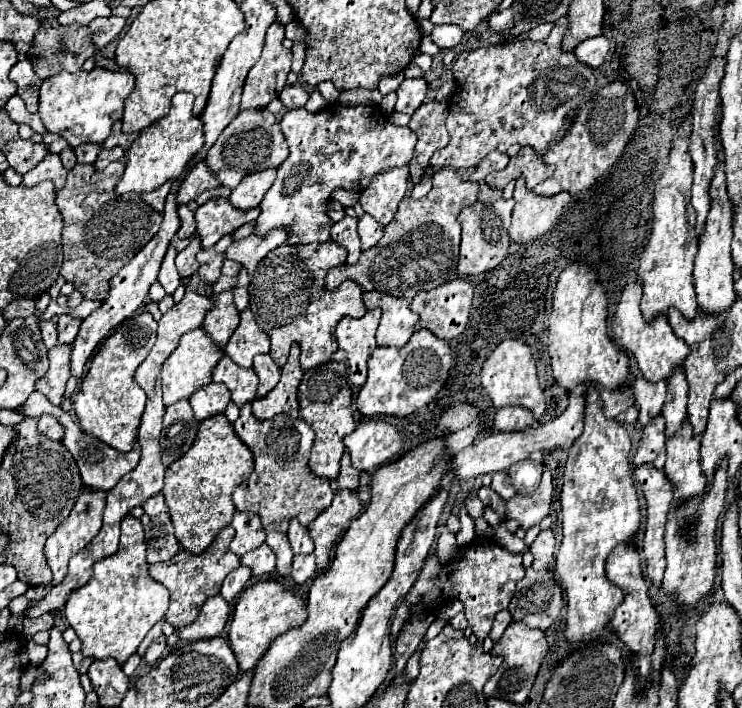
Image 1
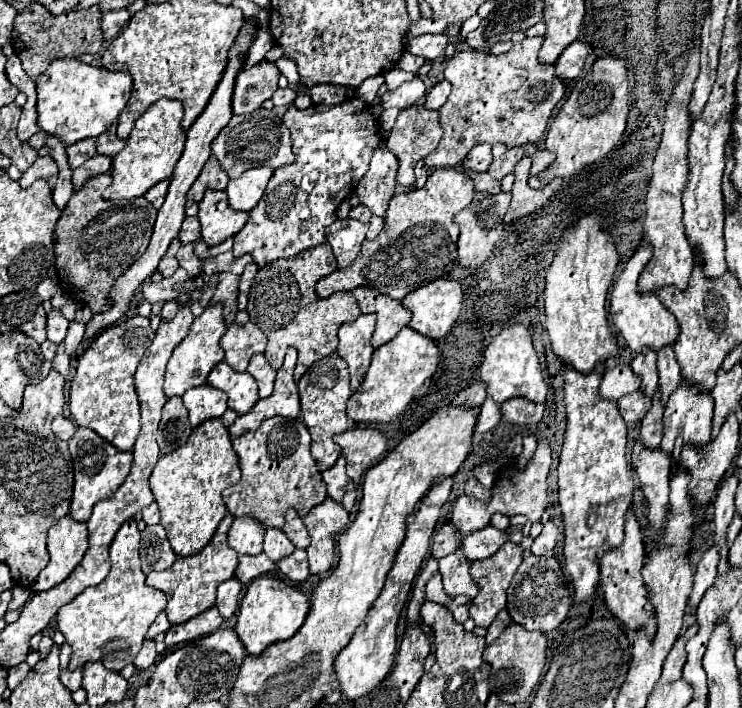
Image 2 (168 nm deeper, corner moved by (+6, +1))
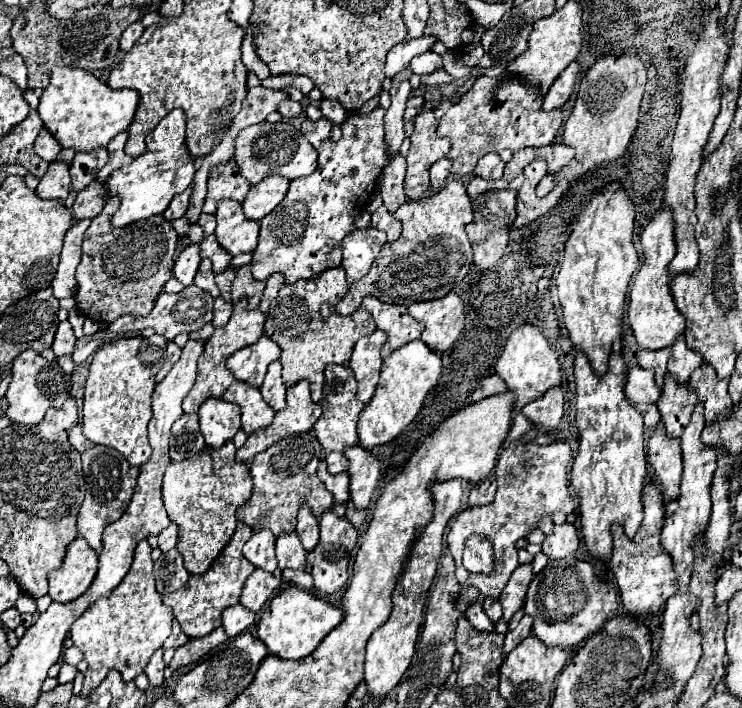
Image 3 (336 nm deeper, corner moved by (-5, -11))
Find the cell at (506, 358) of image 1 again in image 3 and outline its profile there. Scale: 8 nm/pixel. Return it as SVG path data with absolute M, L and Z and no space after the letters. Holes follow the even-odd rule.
M524 324L516 328L510 338L506 340L504 352L498 358L496 374L506 380L508 388L516 392L516 412L522 410L528 402L544 396L544 392L560 382L560 364L558 354L550 348L548 340L542 336L542 332L536 326Z

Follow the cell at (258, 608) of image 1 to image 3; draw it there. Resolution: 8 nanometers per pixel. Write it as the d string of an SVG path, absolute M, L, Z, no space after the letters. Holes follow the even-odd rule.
M292 586L274 596L270 606L262 612L258 624L258 638L268 646L270 654L286 660L300 660L312 654L316 646L324 640L324 636L328 636L328 632L334 630L342 620L344 612L340 612L340 608L316 598L306 590Z

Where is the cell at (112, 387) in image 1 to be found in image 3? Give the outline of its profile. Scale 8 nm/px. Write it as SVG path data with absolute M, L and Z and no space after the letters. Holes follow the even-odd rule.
M160 334L150 338L118 338L104 344L92 358L84 386L82 428L86 438L94 444L116 448L132 466L142 466L152 454L146 426L152 416L150 400L156 386L156 374L164 362L166 338Z

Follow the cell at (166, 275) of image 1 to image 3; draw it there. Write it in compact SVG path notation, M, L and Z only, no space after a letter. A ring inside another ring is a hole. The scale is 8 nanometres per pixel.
M188 244L182 248L180 256L176 258L176 264L174 264L174 278L178 278L184 286L190 286L194 284L194 276L198 272L198 266L200 266L200 246L198 244Z

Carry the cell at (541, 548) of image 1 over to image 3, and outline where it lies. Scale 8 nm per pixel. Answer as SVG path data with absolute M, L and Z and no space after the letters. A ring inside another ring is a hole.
M562 524L562 526L554 526L554 530L544 538L542 552L552 560L560 560L572 556L578 544L580 540L574 524Z

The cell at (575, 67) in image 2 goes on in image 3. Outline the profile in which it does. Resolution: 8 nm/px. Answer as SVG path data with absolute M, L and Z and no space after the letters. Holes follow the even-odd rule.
M572 62L552 84L552 88L548 90L548 94L544 96L542 102L542 110L554 110L554 108L562 108L566 104L566 100L570 98L572 90L574 90L574 82L580 74L580 64Z

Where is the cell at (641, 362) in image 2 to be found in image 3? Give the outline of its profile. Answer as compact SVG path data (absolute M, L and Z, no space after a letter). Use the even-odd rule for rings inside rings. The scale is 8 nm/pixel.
M662 348L662 350L640 350L638 352L638 364L644 366L644 368L654 370L656 382L662 386L664 374L666 374L668 356L670 356L670 348Z

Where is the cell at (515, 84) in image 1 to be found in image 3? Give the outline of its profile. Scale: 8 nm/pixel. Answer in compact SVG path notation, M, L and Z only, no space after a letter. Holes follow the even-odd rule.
M480 76L470 92L464 94L460 102L454 104L438 124L438 134L450 138L452 142L452 148L446 156L452 160L452 174L456 176L470 174L484 154L498 154L506 148L516 150L526 146L548 146L558 136L558 130L564 122L564 114L560 108L544 112L544 98L534 88L528 88L518 78L508 78L504 82L498 80L500 78ZM492 90L496 90L496 94L490 98Z

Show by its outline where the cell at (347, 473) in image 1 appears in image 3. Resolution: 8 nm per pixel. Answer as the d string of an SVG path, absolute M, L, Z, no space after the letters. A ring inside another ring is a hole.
M322 460L320 466L318 466L318 476L320 476L320 480L326 484L328 492L334 496L334 506L332 506L334 514L344 516L346 502L348 502L348 498L350 498L350 492L348 492L350 478L344 476L344 474L338 474L338 476L330 474L330 472L326 470L326 462L324 462L324 460Z

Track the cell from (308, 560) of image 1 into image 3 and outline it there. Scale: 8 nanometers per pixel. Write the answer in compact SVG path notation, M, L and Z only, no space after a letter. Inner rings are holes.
M276 570L274 572L280 580L288 580L288 582L292 582L292 584L296 584L298 588L302 588L302 590L310 590L312 586L314 586L314 580L312 580L312 576L308 574L308 572L304 572L304 570Z

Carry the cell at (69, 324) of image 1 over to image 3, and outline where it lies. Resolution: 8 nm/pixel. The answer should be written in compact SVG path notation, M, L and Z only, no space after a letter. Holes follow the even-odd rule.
M60 322L58 330L56 330L56 336L54 336L54 344L52 344L52 350L56 356L64 356L64 354L72 354L72 348L74 348L74 342L76 342L76 336L72 332L72 326L70 322Z

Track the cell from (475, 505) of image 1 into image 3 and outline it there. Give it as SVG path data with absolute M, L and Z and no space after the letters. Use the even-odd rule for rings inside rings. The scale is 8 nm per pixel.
M514 440L510 446L500 454L498 466L496 466L496 478L498 478L498 492L494 502L488 506L468 506L466 510L458 512L458 516L452 520L446 544L448 550L456 562L456 578L460 584L474 586L480 590L484 598L498 598L502 588L506 586L510 574L516 570L516 542L528 534L528 530L536 528L538 520L542 516L552 516L554 512L572 514L574 512L574 500L570 496L570 470L572 470L572 450L566 442L556 442L550 446L540 446L536 442L522 442ZM472 534L488 536L488 540L494 542L496 550L496 568L488 576L470 574L462 566L462 550L464 540Z

